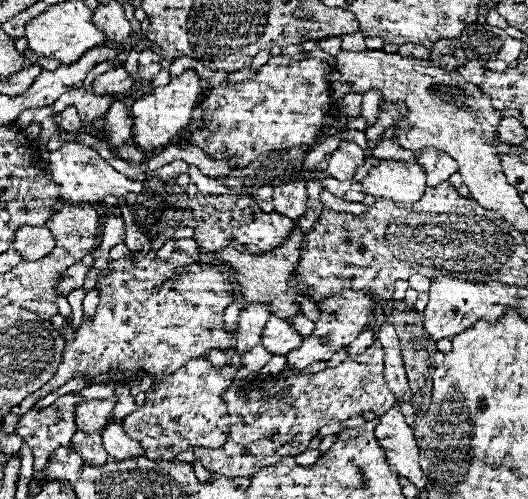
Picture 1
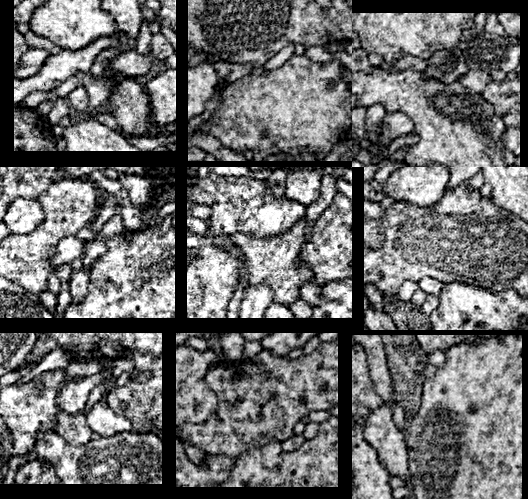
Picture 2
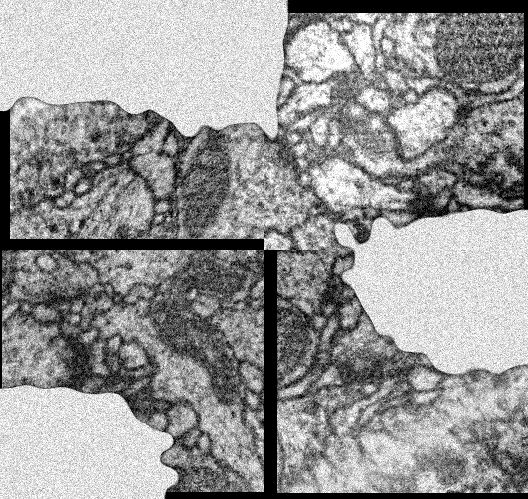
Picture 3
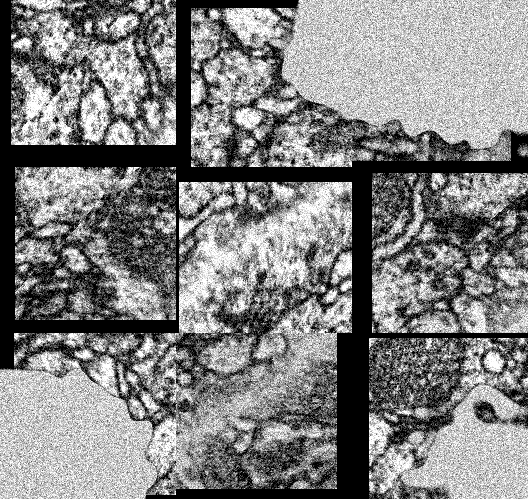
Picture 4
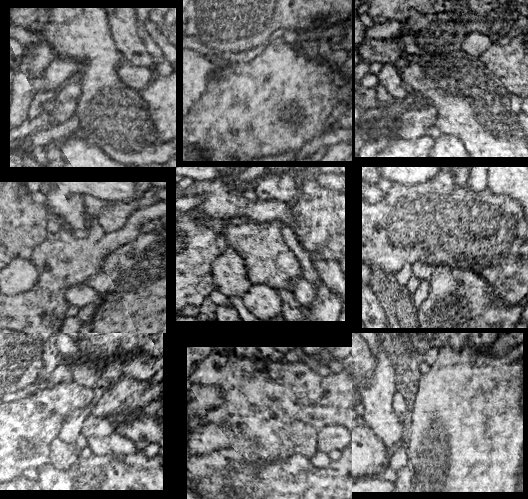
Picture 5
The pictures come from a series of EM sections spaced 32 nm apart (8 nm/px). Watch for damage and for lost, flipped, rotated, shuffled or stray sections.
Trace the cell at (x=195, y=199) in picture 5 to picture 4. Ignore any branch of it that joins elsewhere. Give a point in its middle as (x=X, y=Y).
(x=24, y=44)

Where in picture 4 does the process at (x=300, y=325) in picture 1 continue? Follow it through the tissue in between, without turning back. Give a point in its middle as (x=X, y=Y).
(x=144, y=136)

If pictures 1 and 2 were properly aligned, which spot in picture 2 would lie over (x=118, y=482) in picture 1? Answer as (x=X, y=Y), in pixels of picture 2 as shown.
(x=103, y=458)

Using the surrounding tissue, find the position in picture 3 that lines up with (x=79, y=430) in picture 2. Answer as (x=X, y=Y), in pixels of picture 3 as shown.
(x=347, y=450)

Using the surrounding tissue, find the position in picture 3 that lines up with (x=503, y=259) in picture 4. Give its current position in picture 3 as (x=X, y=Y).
(x=372, y=427)

